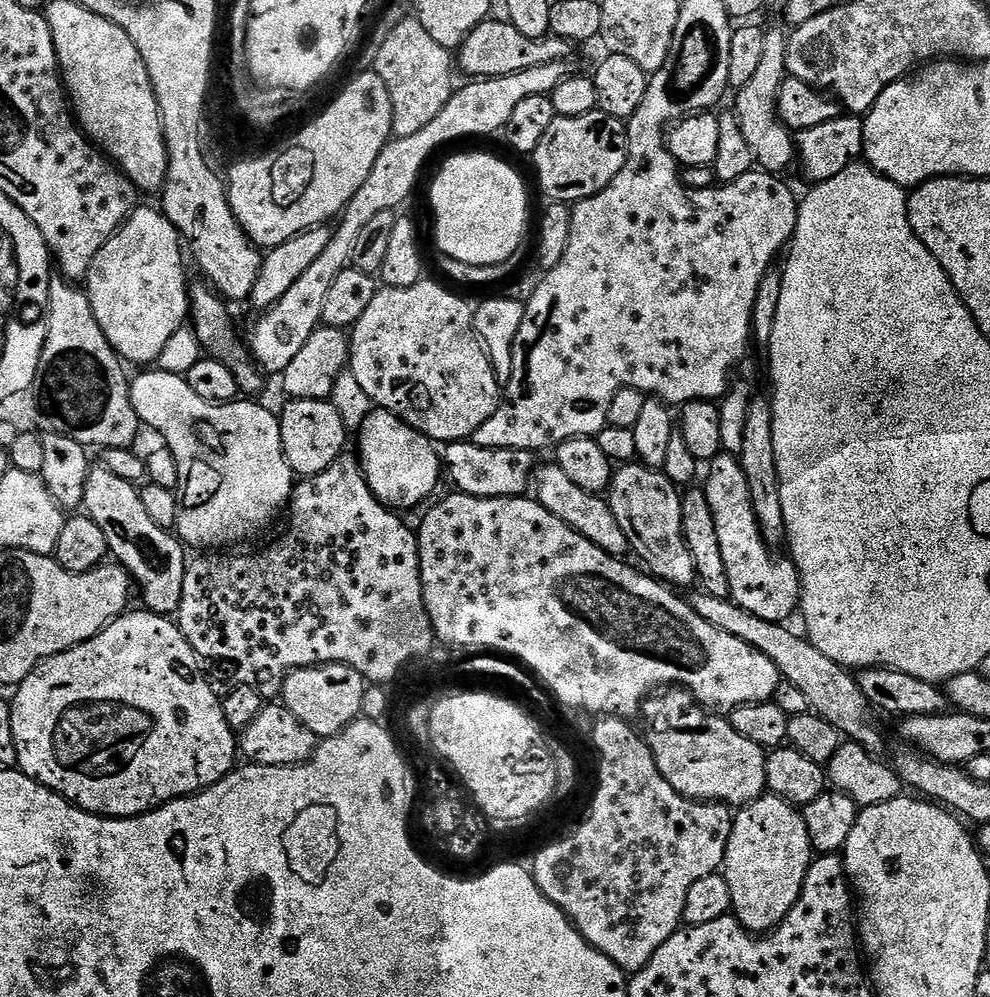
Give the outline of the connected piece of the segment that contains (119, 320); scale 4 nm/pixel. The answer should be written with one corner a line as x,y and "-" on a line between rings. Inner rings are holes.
137,207
119,232
108,239
102,250
98,250
86,277
90,306
94,310
94,318
98,318
98,326
102,326
102,334
106,334
112,349
129,365
148,366
151,360
152,363
159,361
174,330
185,327
190,316
190,279
184,273
184,260
186,252
180,231
164,217
159,207

